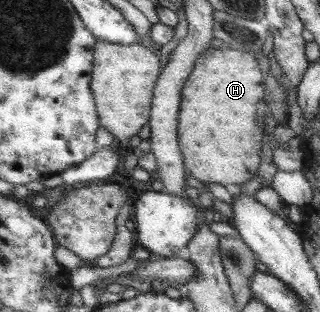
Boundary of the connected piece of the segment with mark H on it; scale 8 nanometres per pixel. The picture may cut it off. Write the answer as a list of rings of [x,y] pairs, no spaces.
[[[228,46],[220,48],[205,49],[205,52],[199,56],[195,69],[191,73],[191,77],[187,79],[185,87],[183,87],[183,109],[181,109],[181,117],[179,117],[179,139],[183,141],[183,155],[187,157],[187,169],[191,171],[191,175],[202,182],[209,185],[209,183],[218,183],[225,185],[243,185],[250,179],[255,178],[259,165],[261,165],[261,151],[263,151],[263,127],[265,127],[265,113],[267,113],[267,105],[265,105],[265,77],[263,69],[259,67],[259,61],[255,59],[254,52],[244,52]]]

